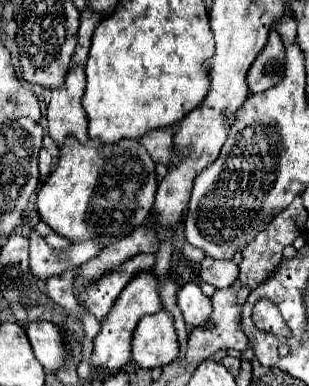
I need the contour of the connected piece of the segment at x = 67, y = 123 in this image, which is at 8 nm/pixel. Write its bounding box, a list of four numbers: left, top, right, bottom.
[46,65,88,145]

